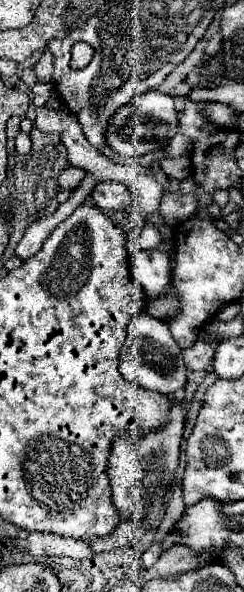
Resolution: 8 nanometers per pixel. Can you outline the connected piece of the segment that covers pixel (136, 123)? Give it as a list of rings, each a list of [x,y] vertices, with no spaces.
[[[147,90],[143,94],[133,96],[131,102],[115,110],[115,114],[107,122],[105,140],[115,154],[131,158],[131,156],[145,156],[147,152],[163,148],[165,144],[169,144],[175,132],[177,132],[177,118],[173,98],[159,90]]]

